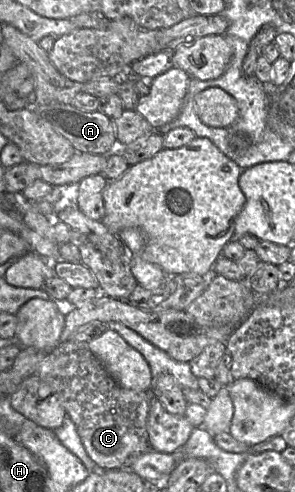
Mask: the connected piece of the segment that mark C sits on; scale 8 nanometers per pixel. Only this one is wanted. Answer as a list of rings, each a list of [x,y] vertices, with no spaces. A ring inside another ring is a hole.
[[[67,340],[59,344],[41,363],[37,375],[60,397],[99,470],[129,469],[135,458],[153,450],[147,432],[152,389],[150,392],[121,387],[91,352],[88,342]]]

